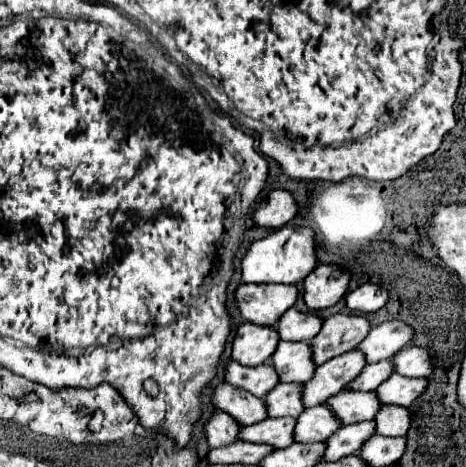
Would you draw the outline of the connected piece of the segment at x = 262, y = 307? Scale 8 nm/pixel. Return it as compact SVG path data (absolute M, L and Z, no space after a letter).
M242 284L236 292L240 314L262 326L274 326L298 296L298 288L288 284Z

